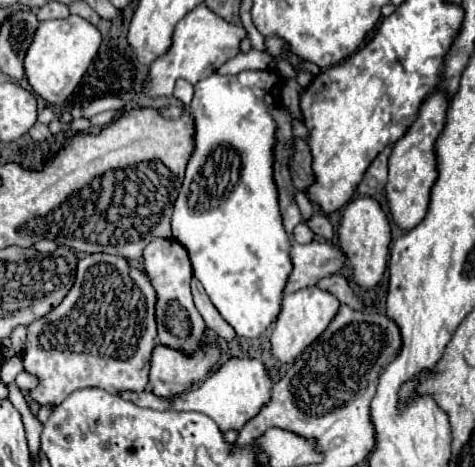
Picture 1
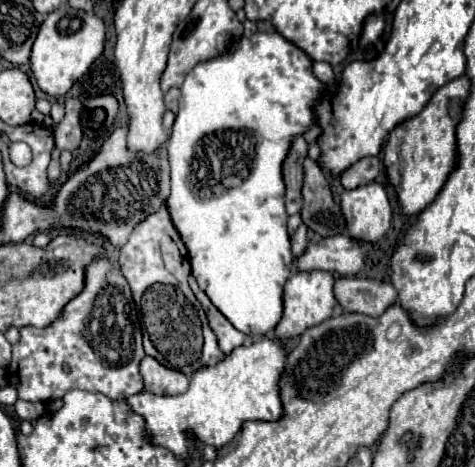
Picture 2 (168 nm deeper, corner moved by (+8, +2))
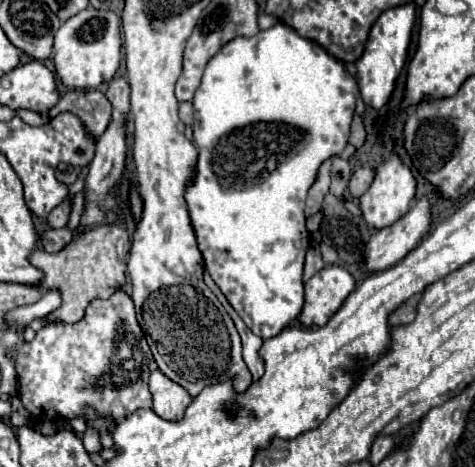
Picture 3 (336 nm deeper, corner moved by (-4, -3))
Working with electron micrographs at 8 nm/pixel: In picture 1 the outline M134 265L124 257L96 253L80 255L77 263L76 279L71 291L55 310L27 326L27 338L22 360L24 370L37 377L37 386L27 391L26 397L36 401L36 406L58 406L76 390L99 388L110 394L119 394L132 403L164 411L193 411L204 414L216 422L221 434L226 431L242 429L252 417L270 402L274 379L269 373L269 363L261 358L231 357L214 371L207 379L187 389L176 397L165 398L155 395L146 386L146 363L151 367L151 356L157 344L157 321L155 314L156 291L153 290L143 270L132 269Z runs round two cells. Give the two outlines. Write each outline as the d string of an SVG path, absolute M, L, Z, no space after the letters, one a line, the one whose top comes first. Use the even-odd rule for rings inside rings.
M80 255L71 291L55 310L27 326L25 350L21 356L24 370L37 377L37 386L26 394L30 401L30 397L36 401L36 406L58 406L74 391L86 388L104 389L110 394L145 391L146 363L151 367L151 356L157 344L156 291L143 270L132 267L134 265L127 259L116 255Z
M231 357L226 363L220 365L214 373L208 374L207 379L201 384L187 389L176 397L160 397L155 395L150 387L145 388L145 391L141 391L141 393L124 391L119 394L119 397L132 401L136 405L159 411L193 411L204 414L209 419L213 419L221 434L224 434L226 431L242 429L252 417L256 417L263 407L270 402L274 379L271 379L268 370L269 363L265 362L264 359Z

